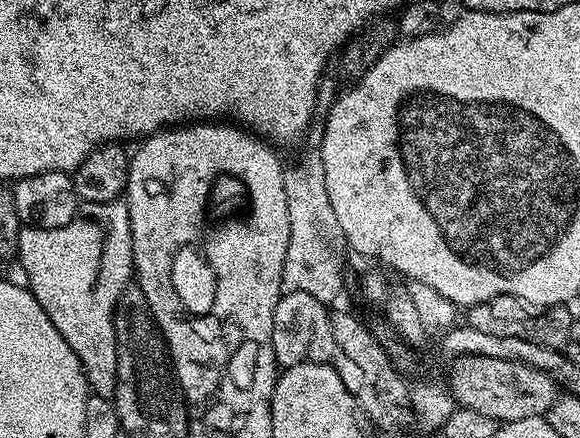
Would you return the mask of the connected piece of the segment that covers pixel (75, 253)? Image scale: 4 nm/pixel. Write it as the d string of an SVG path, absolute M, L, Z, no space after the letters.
M125 200L109 201L103 205L83 204L79 208L78 215L72 219L72 223L68 223L64 227L56 227L55 229L23 227L20 231L20 243L18 244L16 261L17 264L22 264L22 269L26 272L27 282L25 281L25 284L28 286L30 294L38 300L40 307L44 307L48 319L52 319L56 331L60 331L60 335L66 340L68 347L72 347L72 351L76 351L76 359L80 359L82 370L86 372L86 383L89 392L96 396L113 398L116 391L116 327L114 326L114 308L118 306L118 301L122 298L123 293L126 292L132 278L135 276L134 260L132 259L132 227L130 226L130 216L128 215L128 207Z

